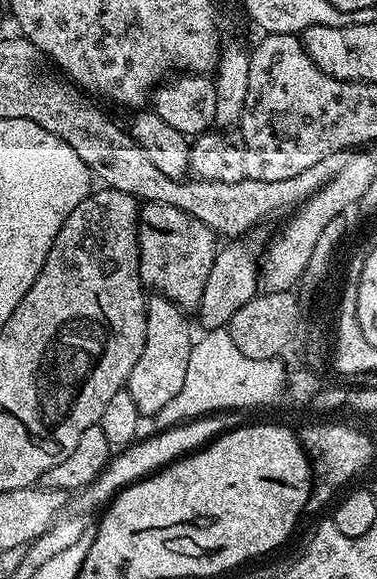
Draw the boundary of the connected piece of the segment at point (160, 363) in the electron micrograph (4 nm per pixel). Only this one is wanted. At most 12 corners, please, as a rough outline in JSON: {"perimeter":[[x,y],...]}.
{"perimeter":[[165,296],[145,305],[147,342],[127,391],[153,418],[187,378],[194,337]]}

